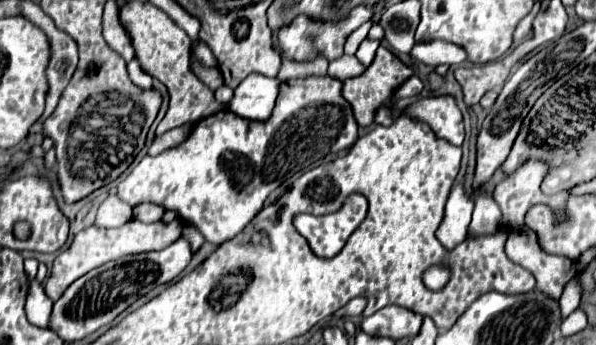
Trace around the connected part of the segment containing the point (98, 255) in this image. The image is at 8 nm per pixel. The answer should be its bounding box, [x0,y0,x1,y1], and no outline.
[46,219,180,301]

